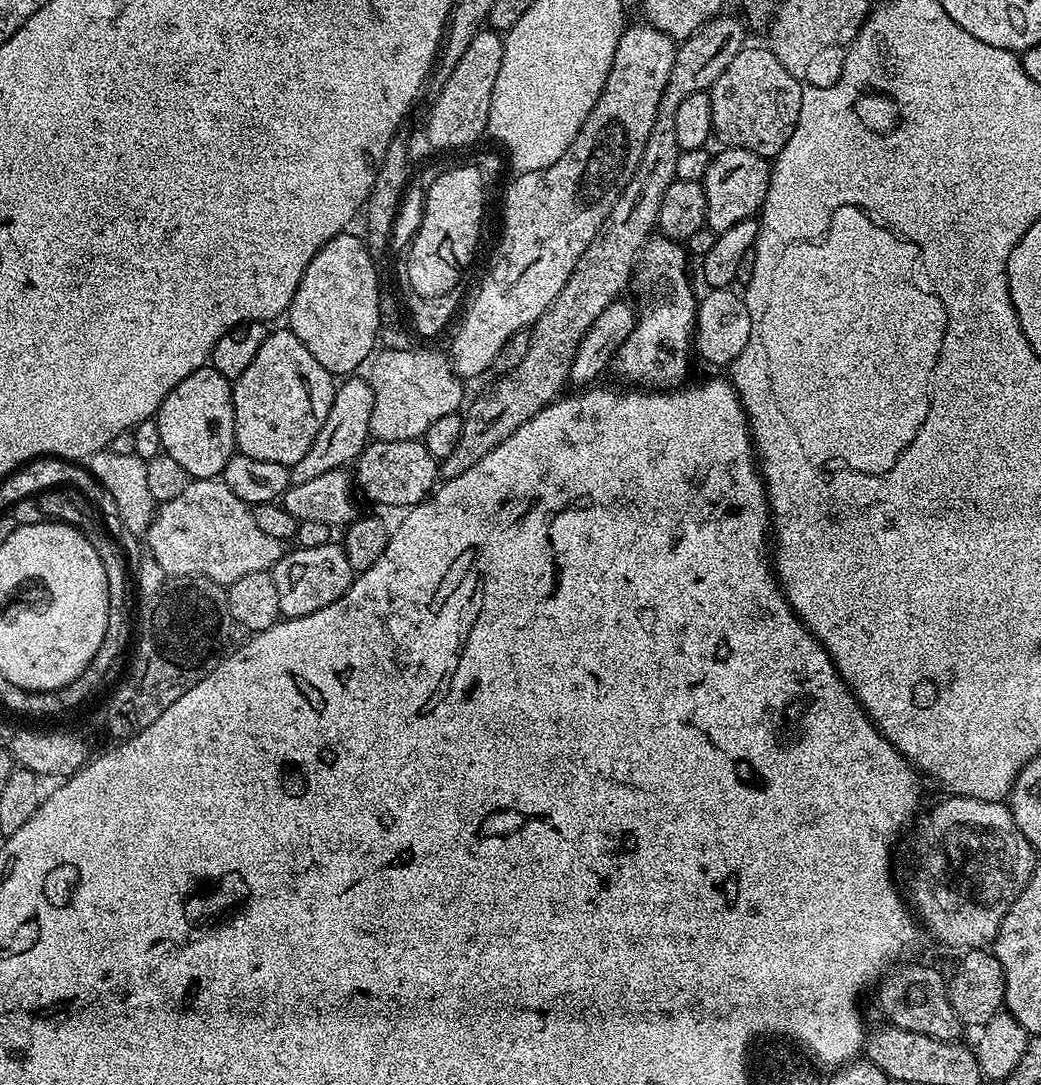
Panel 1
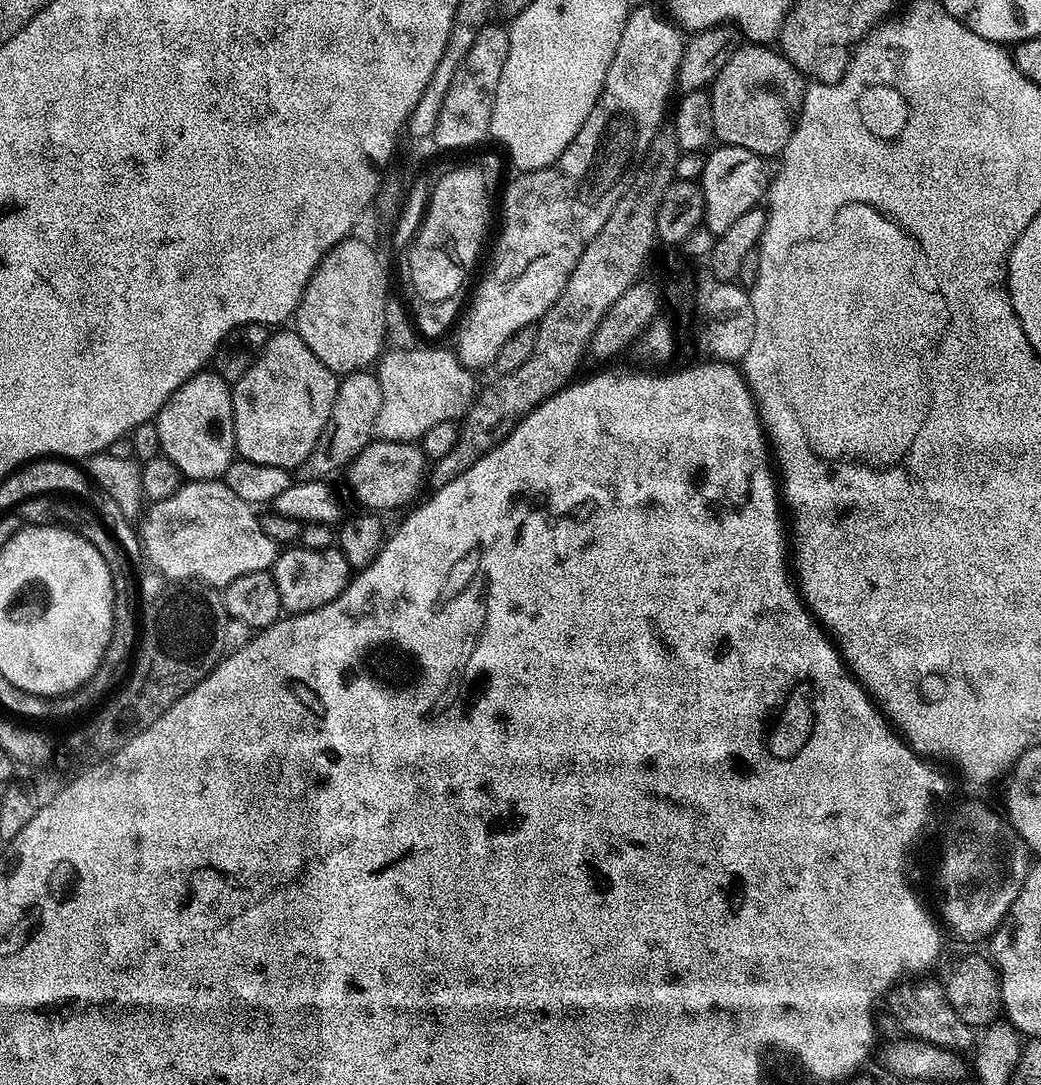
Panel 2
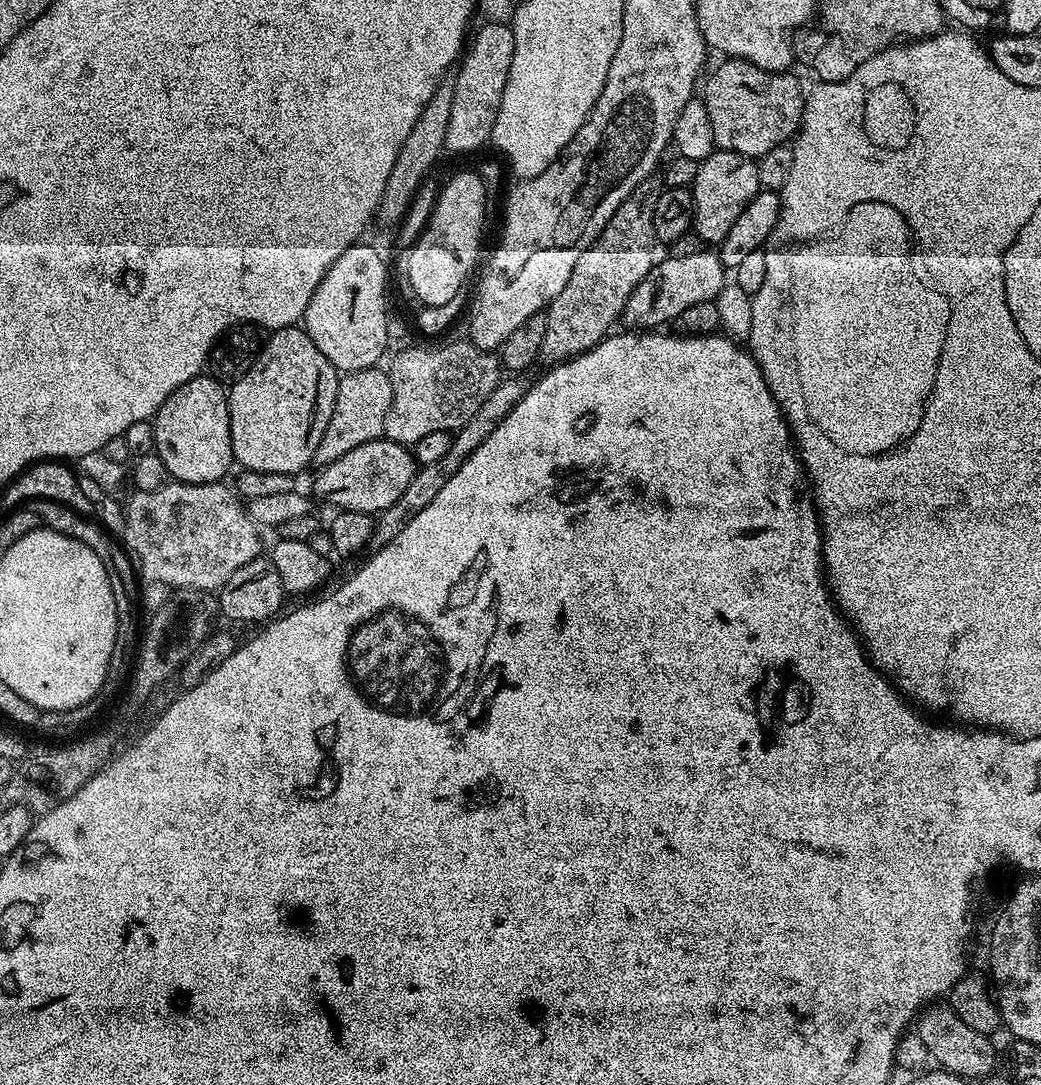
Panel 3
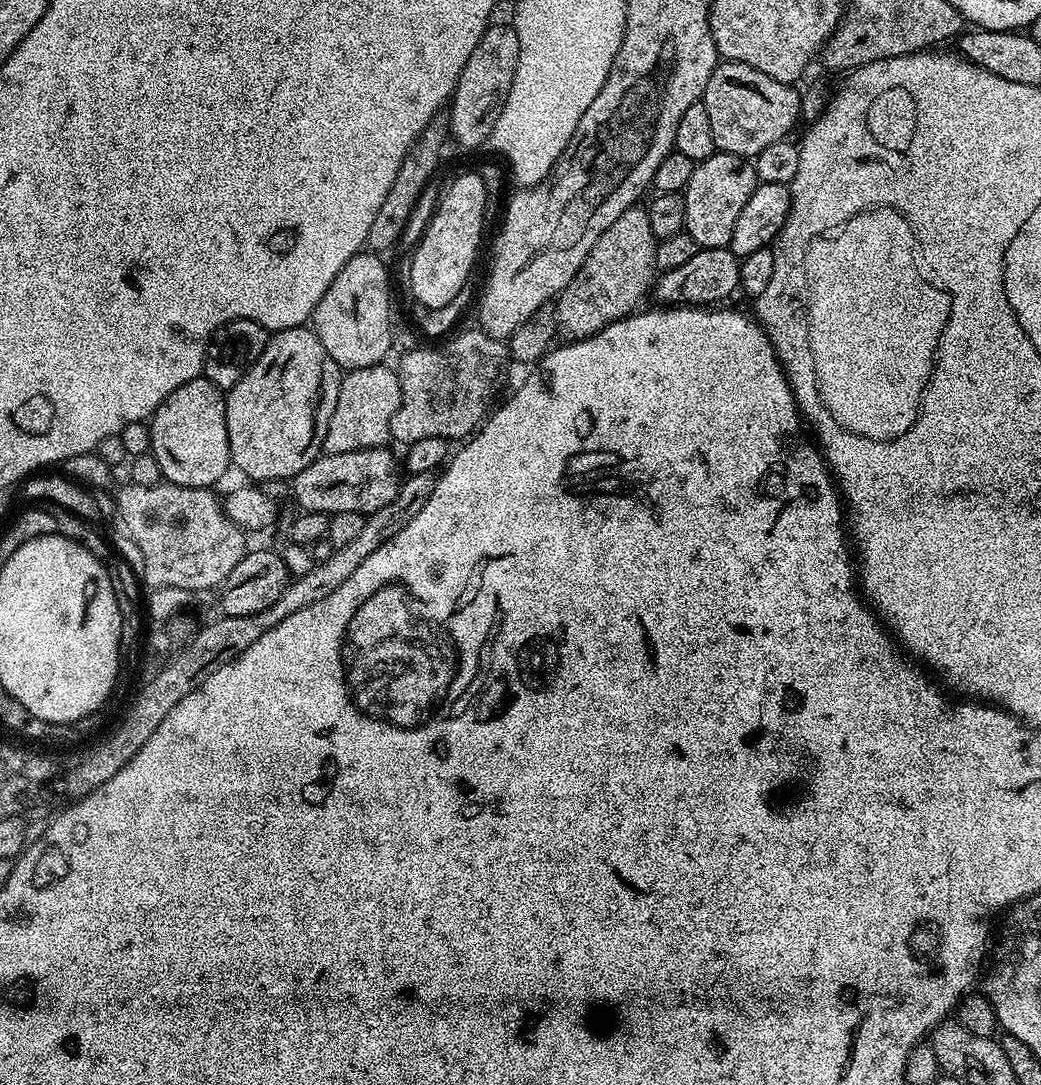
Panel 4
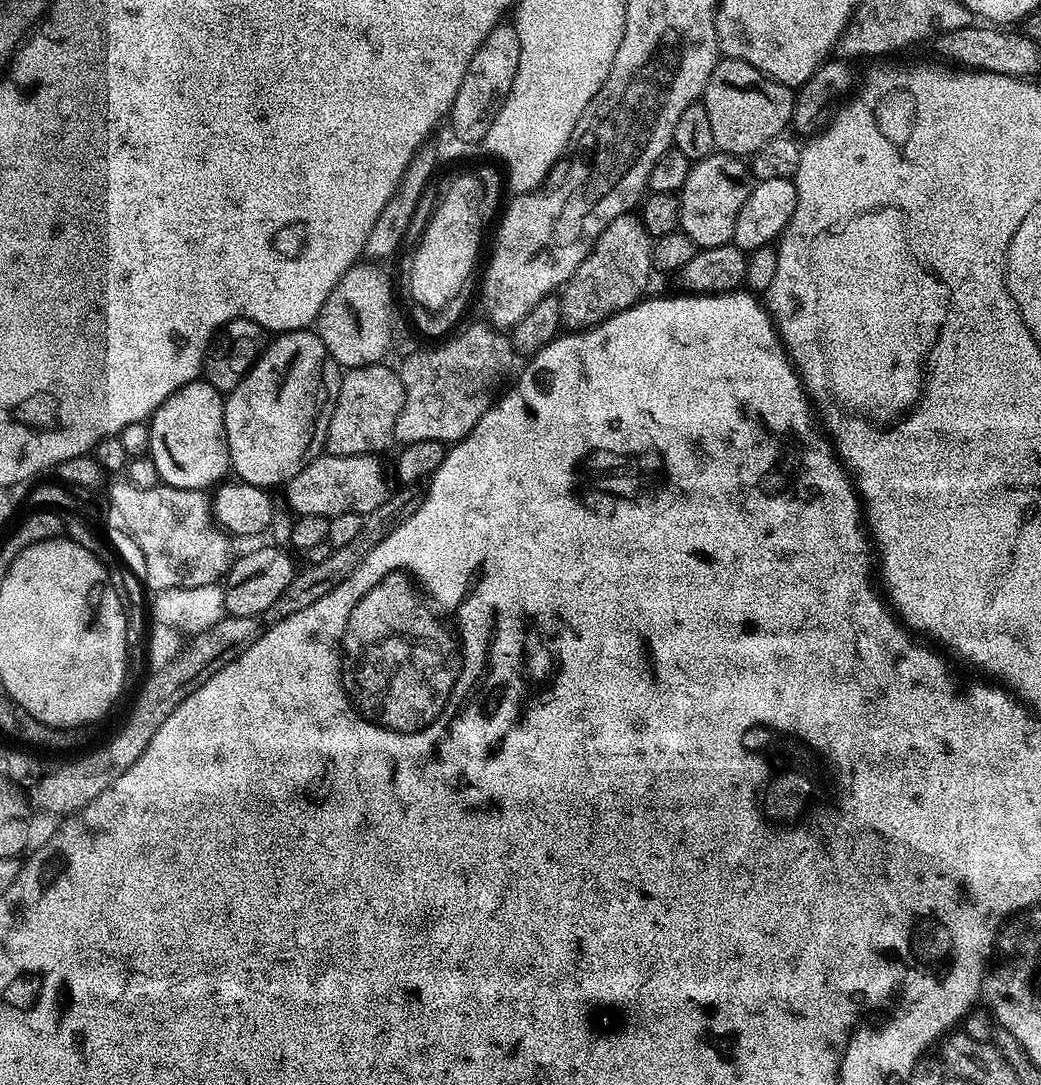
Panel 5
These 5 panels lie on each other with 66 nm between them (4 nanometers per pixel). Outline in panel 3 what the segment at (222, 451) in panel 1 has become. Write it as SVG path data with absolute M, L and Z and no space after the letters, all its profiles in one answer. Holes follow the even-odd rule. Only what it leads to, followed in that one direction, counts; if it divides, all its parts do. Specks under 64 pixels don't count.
M211 374L190 378L162 402L154 417L155 453L160 455L173 481L182 484L214 484L225 479L234 457L230 442L230 410L225 385Z

